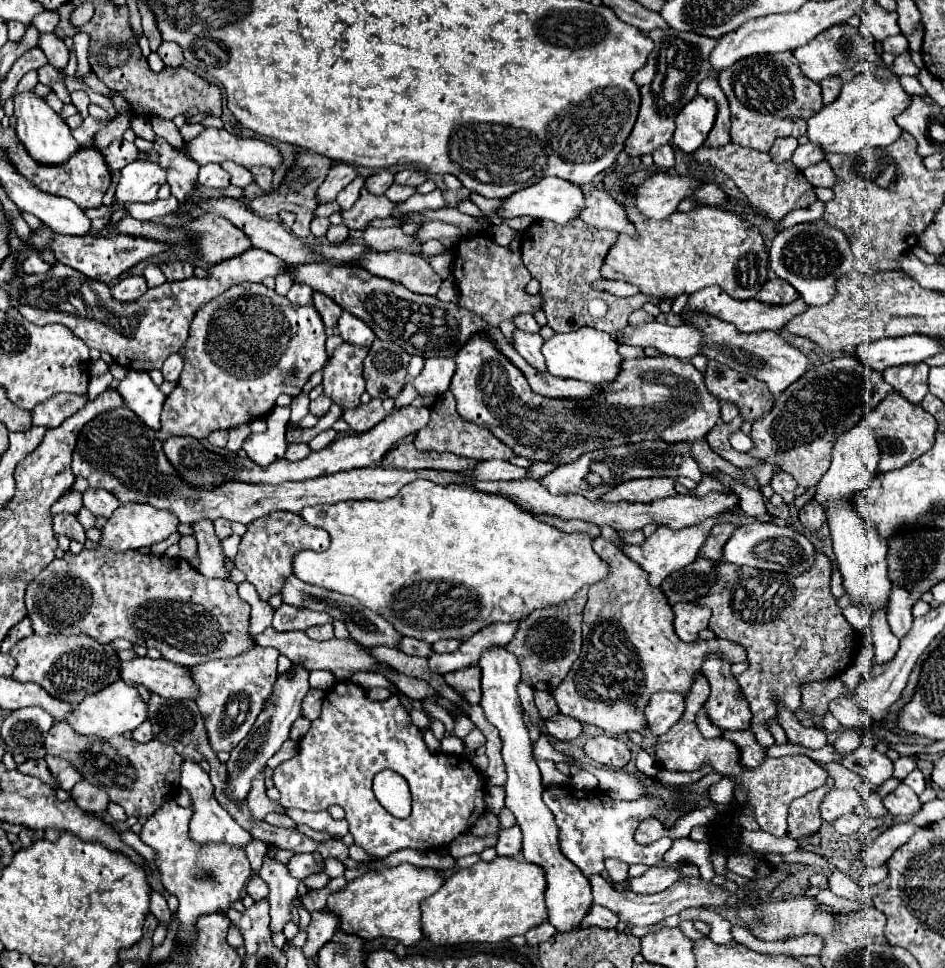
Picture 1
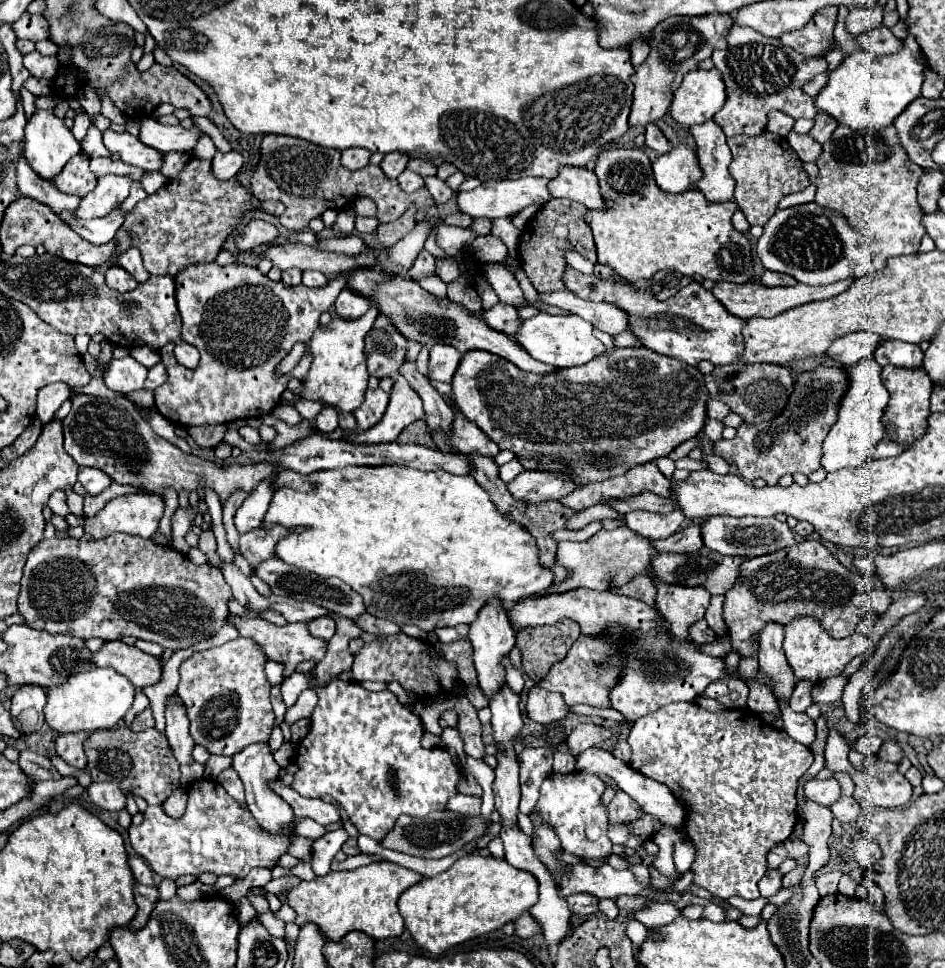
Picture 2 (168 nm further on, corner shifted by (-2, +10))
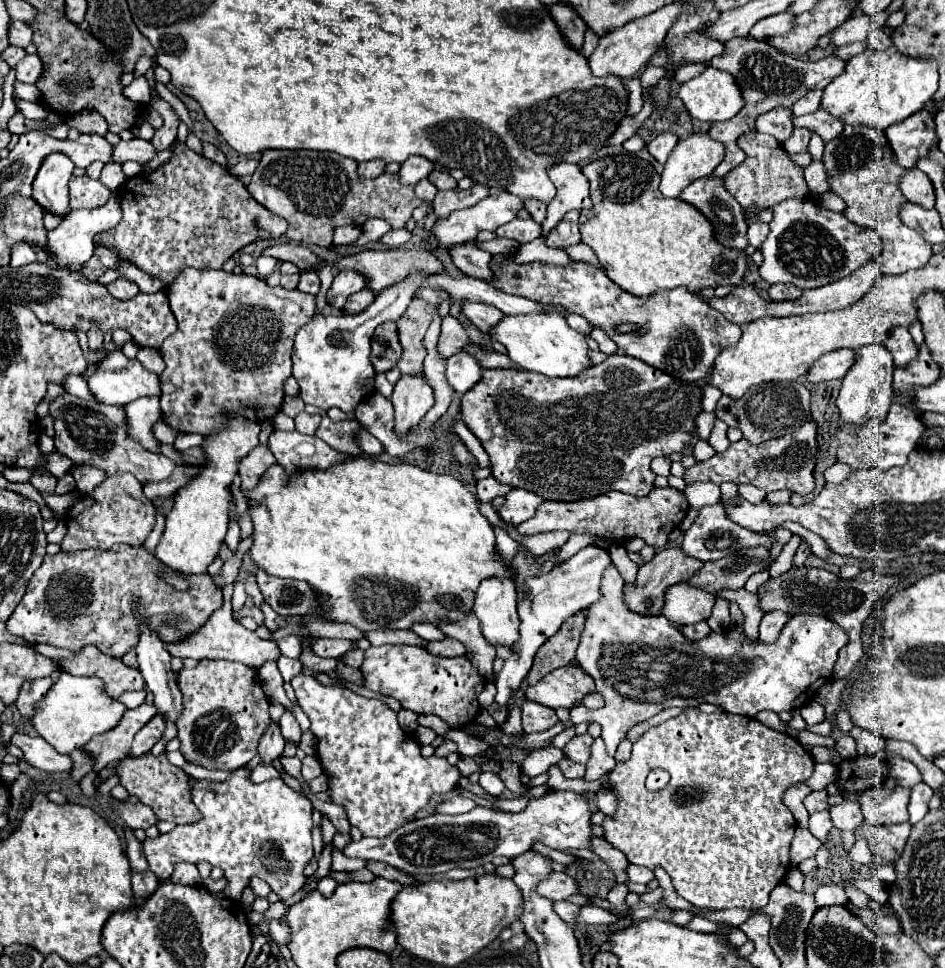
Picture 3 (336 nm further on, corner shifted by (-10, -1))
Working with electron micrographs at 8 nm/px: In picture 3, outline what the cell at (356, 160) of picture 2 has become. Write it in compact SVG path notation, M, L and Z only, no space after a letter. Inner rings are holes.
M368 160L358 164L358 176L360 178L378 178L384 172L384 162L382 160Z

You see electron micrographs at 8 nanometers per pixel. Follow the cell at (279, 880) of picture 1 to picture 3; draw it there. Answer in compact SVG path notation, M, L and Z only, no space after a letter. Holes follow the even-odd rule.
M272 722L266 736L262 736L260 746L258 746L260 764L272 764L276 758L282 756L284 746L286 746L286 742L284 742L284 738L280 734L280 728L278 728L278 724Z

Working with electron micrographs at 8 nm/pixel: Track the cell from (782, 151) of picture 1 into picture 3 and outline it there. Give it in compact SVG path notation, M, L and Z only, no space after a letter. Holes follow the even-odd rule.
M774 108L758 118L756 130L774 136L778 142L786 142L794 132L792 112L788 108Z

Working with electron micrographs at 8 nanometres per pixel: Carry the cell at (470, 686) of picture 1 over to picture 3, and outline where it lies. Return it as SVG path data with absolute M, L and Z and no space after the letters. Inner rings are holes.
M454 638L446 640L446 642L428 642L426 650L434 656L442 656L442 658L456 658L456 656L466 656L466 646Z

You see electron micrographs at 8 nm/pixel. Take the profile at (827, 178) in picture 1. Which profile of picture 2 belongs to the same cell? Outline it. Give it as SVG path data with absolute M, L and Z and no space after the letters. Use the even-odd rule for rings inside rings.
M790 131L786 141L802 161L816 161L816 157L822 153L822 145L818 145L818 141L814 141L810 135L800 135Z

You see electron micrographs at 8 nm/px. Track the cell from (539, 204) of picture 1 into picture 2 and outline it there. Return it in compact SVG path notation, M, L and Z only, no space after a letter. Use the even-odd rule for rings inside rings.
M520 177L520 179L506 179L506 181L484 181L474 191L460 191L458 193L458 211L470 217L510 217L520 213L528 205L544 205L550 201L550 193L546 189L548 181L544 177Z

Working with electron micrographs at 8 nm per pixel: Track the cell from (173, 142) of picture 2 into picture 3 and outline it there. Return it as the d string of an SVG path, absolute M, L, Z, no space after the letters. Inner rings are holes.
M134 138L130 142L120 142L114 148L114 162L122 164L126 160L136 160L138 164L148 164L154 156L158 154L158 150L154 148L154 144L150 140L142 140L142 138Z

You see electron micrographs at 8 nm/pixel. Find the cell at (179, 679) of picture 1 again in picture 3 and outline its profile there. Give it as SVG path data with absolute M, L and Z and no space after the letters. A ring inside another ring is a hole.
M86 646L72 660L58 662L70 674L76 676L98 676L104 680L110 696L120 698L124 692L144 690L146 682L138 668L126 666L120 658L108 656L94 646Z

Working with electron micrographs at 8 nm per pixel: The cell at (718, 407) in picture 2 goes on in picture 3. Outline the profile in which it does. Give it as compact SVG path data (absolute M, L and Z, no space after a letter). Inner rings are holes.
M702 412L696 419L696 435L700 440L708 440L712 430L714 430L716 414L714 412Z

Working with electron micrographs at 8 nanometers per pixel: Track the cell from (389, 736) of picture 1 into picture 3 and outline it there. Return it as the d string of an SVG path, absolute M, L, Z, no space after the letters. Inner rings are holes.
M300 674L292 680L292 688L298 698L298 706L308 714L312 722L312 734L318 740L318 760L324 774L328 776L328 796L332 804L338 804L346 810L348 820L356 826L362 836L368 838L386 838L396 828L416 820L418 810L422 810L432 794L446 794L458 786L460 770L452 766L446 758L424 758L420 754L420 744L406 734L398 724L398 714L380 700L370 700L354 694L348 688L340 686L320 686L314 676Z

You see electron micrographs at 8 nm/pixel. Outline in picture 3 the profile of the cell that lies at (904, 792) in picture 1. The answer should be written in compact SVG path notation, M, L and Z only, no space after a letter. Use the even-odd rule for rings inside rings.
M875 786L866 790L864 796L860 798L862 814L868 824L908 822L908 802L910 802L910 788L900 786L894 790Z

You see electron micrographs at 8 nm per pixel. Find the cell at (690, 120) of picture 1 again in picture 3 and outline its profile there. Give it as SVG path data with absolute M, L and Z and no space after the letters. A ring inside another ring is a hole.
M708 66L704 74L682 84L678 94L690 116L708 124L734 118L744 104L734 78L712 66Z

